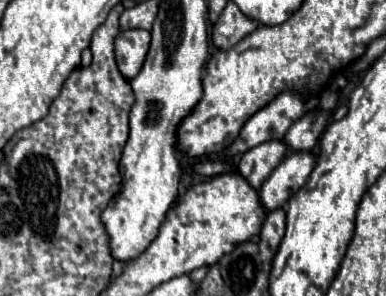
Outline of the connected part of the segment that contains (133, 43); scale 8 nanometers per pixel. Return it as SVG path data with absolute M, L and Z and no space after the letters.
M144 29L122 31L116 37L114 47L116 47L118 69L126 79L132 79L134 75L138 75L138 71L144 65L144 59L150 47L150 31L144 31Z

